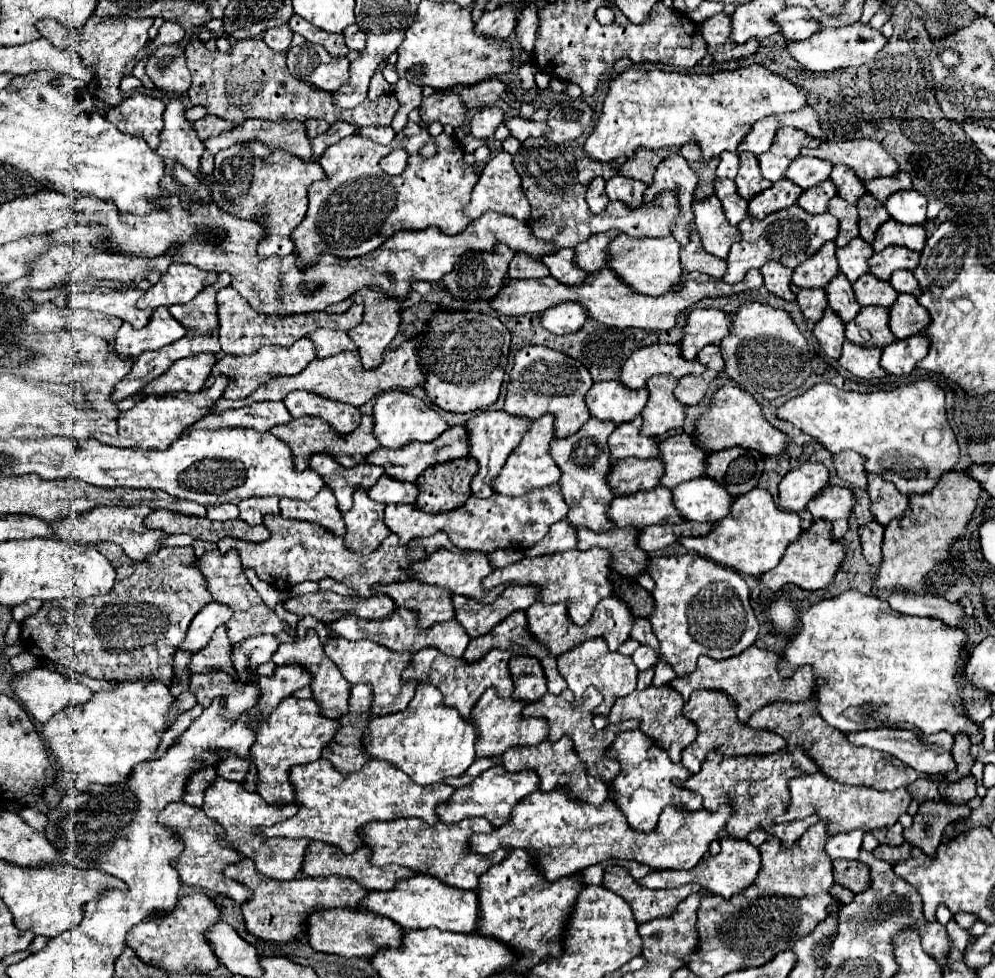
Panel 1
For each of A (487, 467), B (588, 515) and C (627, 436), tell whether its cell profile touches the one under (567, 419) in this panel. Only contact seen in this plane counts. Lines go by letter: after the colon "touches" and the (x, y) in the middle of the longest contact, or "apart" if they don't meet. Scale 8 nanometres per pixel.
A: touches (517, 414)
B: touches (576, 431)
C: apart

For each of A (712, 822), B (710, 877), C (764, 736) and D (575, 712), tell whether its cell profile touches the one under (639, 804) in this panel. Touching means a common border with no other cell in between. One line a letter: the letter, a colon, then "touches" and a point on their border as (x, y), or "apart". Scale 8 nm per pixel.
A: touches (657, 818)
B: apart
C: touches (686, 767)
D: touches (616, 757)

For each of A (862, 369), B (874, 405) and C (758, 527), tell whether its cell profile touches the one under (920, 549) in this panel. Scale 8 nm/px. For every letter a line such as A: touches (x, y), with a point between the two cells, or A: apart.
A: apart
B: touches (933, 488)
C: apart

